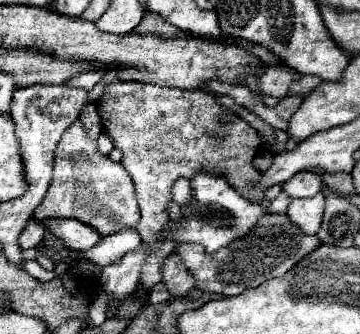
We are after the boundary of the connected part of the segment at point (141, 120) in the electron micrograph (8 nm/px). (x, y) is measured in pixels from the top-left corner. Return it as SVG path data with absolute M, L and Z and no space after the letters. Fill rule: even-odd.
M116 81L104 89L96 105L104 133L110 135L114 147L122 153L122 165L134 181L142 213L136 229L140 241L150 249L146 265L140 271L140 285L150 291L162 281L160 267L164 259L176 251L176 243L162 237L162 231L170 223L168 205L176 177L192 179L198 171L226 177L230 187L236 187L246 201L260 203L264 201L266 189L252 187L260 179L260 171L252 165L254 153L260 149L260 135L242 119L222 127L220 115L230 111L216 105L214 95L206 91L178 91L146 83Z

